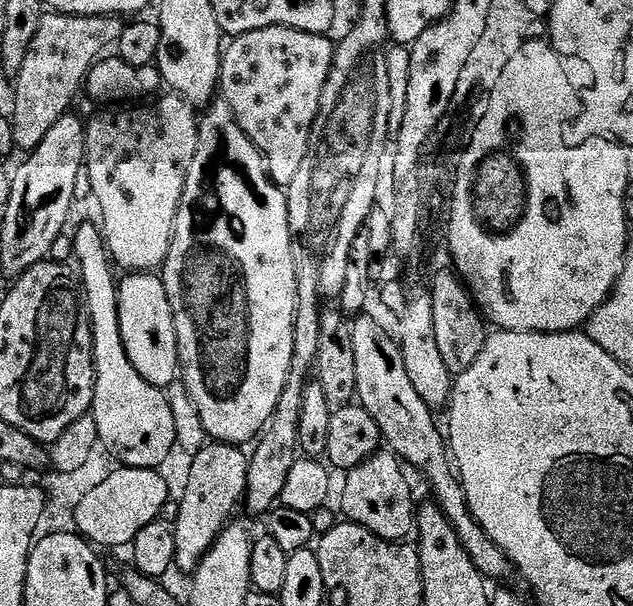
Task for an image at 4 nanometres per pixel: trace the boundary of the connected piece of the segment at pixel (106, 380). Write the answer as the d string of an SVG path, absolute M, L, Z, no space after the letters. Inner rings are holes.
M82 224L78 232L73 233L74 260L82 277L82 294L86 298L86 309L90 315L90 324L94 328L94 407L92 415L101 447L107 448L119 461L119 465L128 468L157 469L164 462L176 443L176 422L172 422L172 406L163 389L152 386L136 374L136 366L124 350L124 338L120 334L120 310L118 309L118 285L114 280L115 265L112 263L110 249L106 247L106 237L99 225Z

